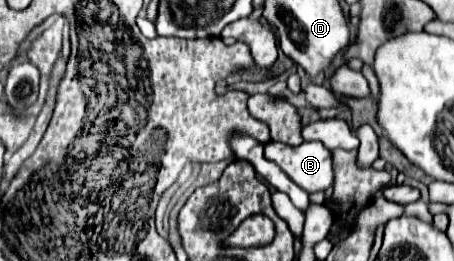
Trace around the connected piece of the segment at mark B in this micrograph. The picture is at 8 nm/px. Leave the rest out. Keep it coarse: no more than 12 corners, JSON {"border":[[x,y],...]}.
{"border":[[270,142],[264,156],[310,194],[334,184],[320,142]]}

